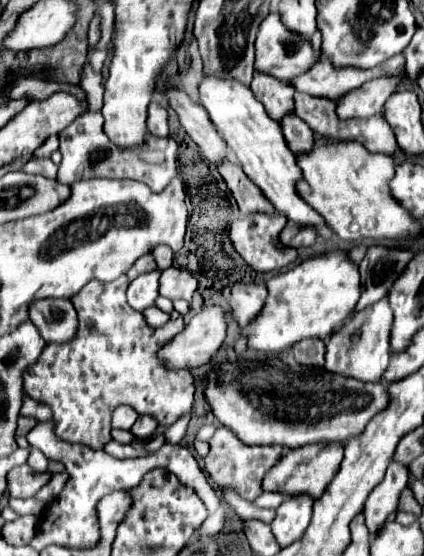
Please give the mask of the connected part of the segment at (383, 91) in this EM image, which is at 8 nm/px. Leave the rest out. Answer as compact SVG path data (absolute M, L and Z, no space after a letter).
M404 75L380 77L346 93L342 99L338 99L338 107L336 107L338 117L340 119L372 117L372 115L382 113L384 103L404 83L404 79L406 79Z

